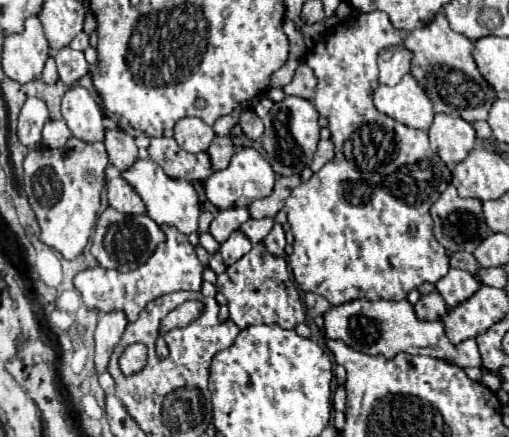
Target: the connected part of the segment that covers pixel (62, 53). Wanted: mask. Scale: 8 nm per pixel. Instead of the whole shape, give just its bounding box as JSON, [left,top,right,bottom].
[55,47,89,85]

